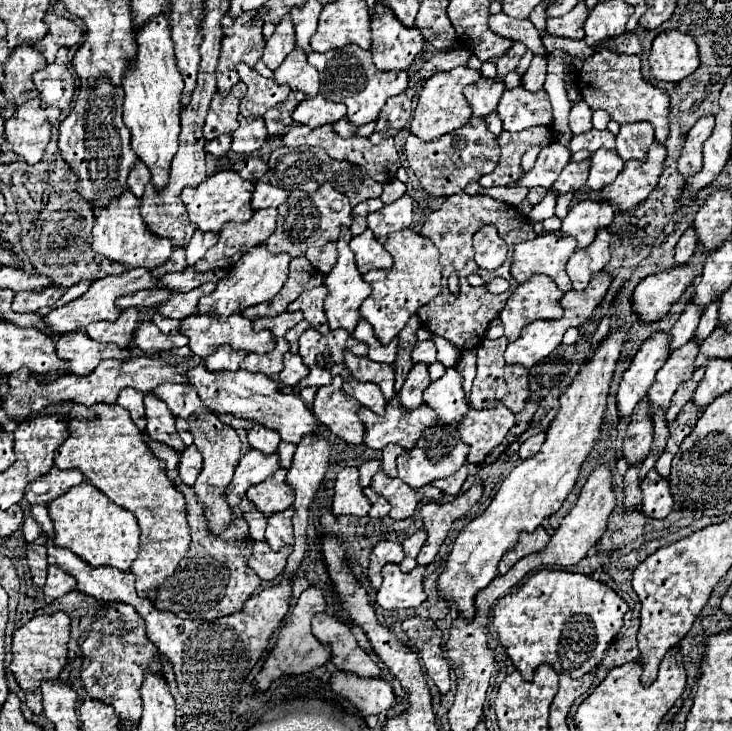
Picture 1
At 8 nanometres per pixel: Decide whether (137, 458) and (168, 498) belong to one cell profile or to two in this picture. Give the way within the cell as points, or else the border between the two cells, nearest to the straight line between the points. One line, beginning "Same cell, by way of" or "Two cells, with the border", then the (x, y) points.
Same cell, by way of (148, 480)

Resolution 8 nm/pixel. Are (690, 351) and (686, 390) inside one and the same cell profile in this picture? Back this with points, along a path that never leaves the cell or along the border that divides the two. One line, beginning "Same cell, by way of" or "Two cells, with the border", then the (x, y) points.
Two cells, with the border (665, 412), (669, 409), (672, 397), (678, 390), (678, 387), (682, 383), (689, 381), (693, 374), (698, 371)

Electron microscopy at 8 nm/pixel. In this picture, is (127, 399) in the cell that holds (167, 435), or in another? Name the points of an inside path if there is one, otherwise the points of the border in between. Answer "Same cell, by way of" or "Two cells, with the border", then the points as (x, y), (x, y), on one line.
Two cells, with the border (145, 394), (144, 405), (147, 421), (145, 435)

